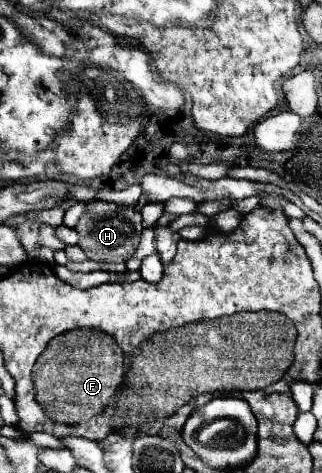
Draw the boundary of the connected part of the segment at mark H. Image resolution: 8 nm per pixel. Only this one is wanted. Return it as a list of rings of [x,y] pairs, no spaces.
[[[92,201],[88,211],[80,217],[78,225],[74,227],[80,233],[80,247],[86,251],[88,259],[92,261],[108,261],[108,263],[126,263],[134,257],[136,247],[140,243],[142,233],[142,217],[132,207]]]

